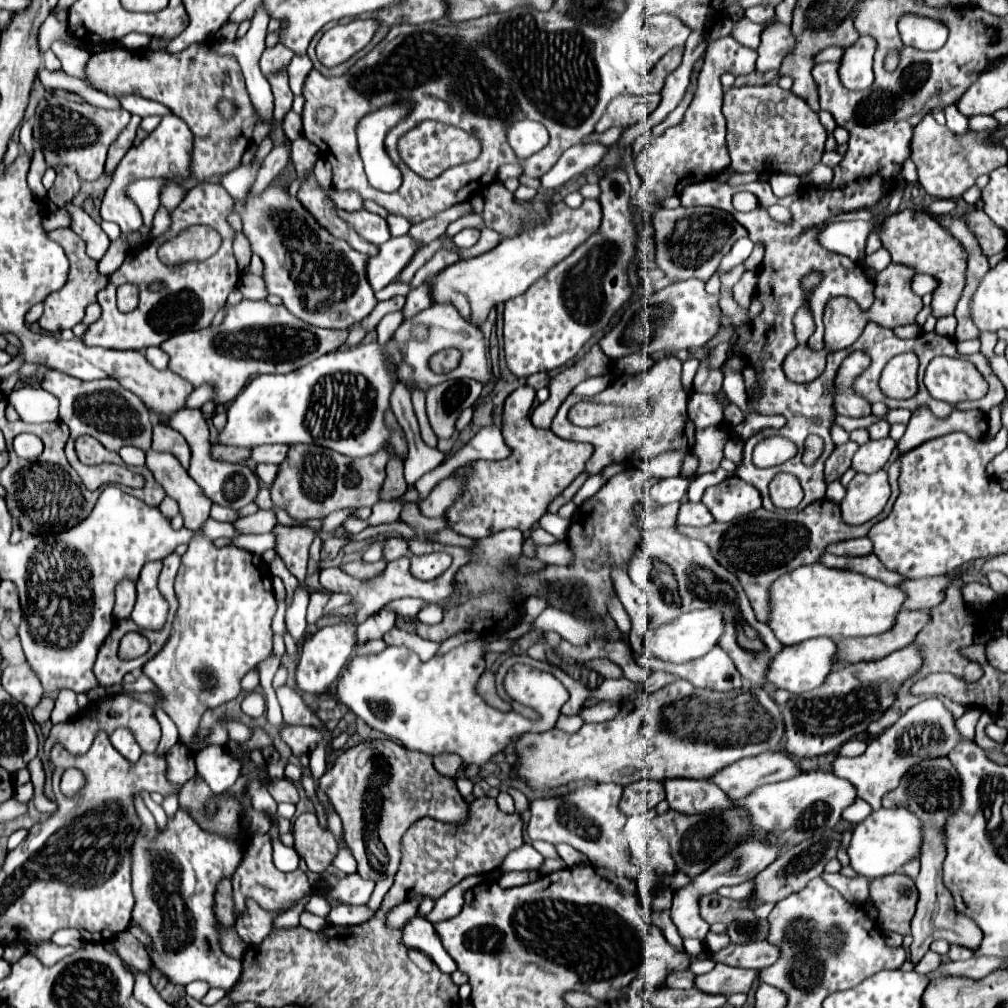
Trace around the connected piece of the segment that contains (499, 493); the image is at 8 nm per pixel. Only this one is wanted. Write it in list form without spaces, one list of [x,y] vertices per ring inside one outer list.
[[[523,385],[513,391],[504,403],[502,435],[512,447],[512,455],[504,461],[474,461],[458,471],[466,475],[468,483],[464,493],[446,511],[448,527],[460,535],[482,539],[502,529],[530,531],[530,527],[546,513],[548,505],[558,497],[584,469],[584,463],[592,457],[594,447],[590,443],[574,443],[560,439],[550,430],[532,425],[528,411],[532,407],[536,391]]]

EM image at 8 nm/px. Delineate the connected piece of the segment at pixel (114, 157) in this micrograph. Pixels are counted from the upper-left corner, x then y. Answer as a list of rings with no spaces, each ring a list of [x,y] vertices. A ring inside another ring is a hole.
[[[132,115],[128,127],[122,131],[122,135],[120,135],[120,137],[114,141],[114,145],[110,147],[108,159],[106,159],[106,167],[104,167],[104,173],[106,173],[106,175],[112,175],[112,171],[114,171],[116,165],[120,163],[120,159],[122,159],[122,157],[128,153],[128,149],[132,147],[140,121],[142,121],[142,119],[140,119],[138,115]]]

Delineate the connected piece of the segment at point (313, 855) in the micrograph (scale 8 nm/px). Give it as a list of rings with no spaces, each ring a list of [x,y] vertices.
[[[304,813],[294,823],[294,841],[298,855],[308,863],[310,871],[322,873],[336,857],[338,845],[330,831],[324,831],[314,813]]]

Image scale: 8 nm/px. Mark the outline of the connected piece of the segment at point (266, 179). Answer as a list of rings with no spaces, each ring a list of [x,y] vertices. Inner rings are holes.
[[[281,144],[274,147],[264,159],[256,180],[251,188],[253,195],[258,195],[280,174],[290,156],[290,147]]]

